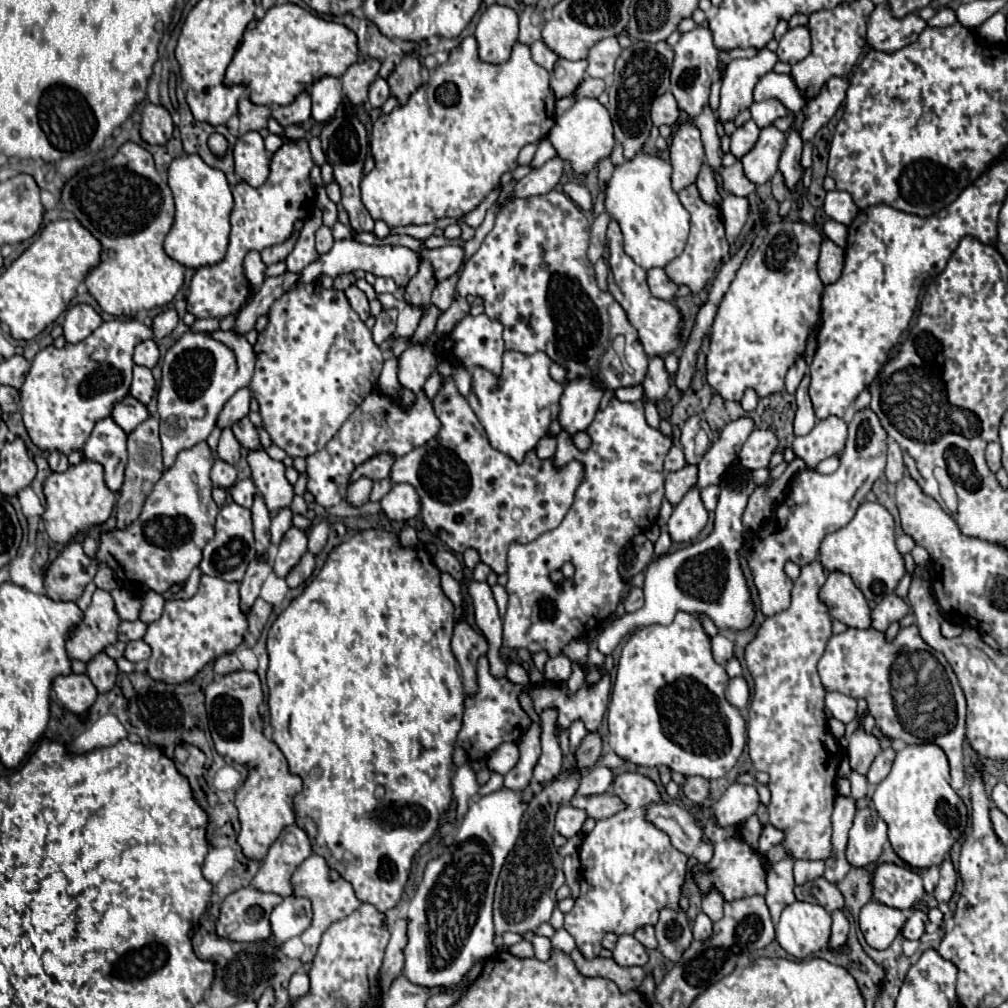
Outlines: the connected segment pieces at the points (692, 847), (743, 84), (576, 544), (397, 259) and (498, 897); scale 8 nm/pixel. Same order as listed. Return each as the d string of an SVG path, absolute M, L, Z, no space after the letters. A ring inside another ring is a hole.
M653 803L645 807L645 819L669 835L675 849L695 857L699 863L707 863L713 855L713 847L705 843L703 827L695 823L693 815L675 803Z
M761 49L751 59L733 59L727 65L723 83L721 83L721 103L717 109L717 117L721 123L733 121L737 113L749 109L753 103L753 87L755 83L773 69L777 63L777 55L769 49Z
M611 399L587 429L591 447L579 451L571 437L561 431L553 465L581 461L583 481L575 491L573 505L553 531L535 541L509 545L507 613L503 617L503 645L527 649L531 655L545 651L549 657L561 655L571 639L593 631L599 621L615 613L617 603L627 595L629 585L621 581L617 565L625 543L655 523L663 501L663 459L671 449L671 437L661 435L645 423L643 401L621 403ZM563 563L573 563L575 575L565 583L553 583L551 571Z
M345 239L345 241L335 241L329 253L317 257L311 265L307 265L301 271L297 283L313 283L323 275L335 279L341 273L353 273L357 269L363 269L365 273L373 273L375 277L391 277L397 283L397 287L403 289L409 283L409 279L419 271L419 263L421 263L421 255L401 245L363 245L359 241Z
M587 733L587 737L581 741L575 761L573 777L555 779L539 795L533 795L529 801L529 807L521 819L521 835L505 859L505 865L499 873L497 887L495 887L495 901L493 901L493 923L495 923L495 939L501 941L501 935L507 931L513 933L527 933L537 929L541 923L549 921L553 909L555 909L555 891L565 883L563 875L563 859L557 853L557 847L553 845L551 833L553 833L553 819L561 805L567 805L571 797L577 791L577 783L581 779L583 769L593 767L599 763L603 755L603 739L599 733Z

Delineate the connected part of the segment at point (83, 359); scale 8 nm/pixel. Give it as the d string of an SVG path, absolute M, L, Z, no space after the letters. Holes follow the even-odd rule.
M113 319L103 323L81 343L69 343L63 349L55 349L51 345L39 351L21 387L21 415L29 439L41 451L59 451L63 455L81 451L95 423L109 417L113 405L127 397L131 385L133 349L147 339L153 339L153 331L137 319ZM99 341L105 341L111 347L111 359L105 363L89 361L89 353Z

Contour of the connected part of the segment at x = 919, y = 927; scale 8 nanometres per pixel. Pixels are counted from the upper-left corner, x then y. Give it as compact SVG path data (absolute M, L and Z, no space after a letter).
M913 909L913 915L907 919L901 935L909 941L917 941L921 939L921 935L925 933L925 921L927 921L927 915L923 911L915 911Z

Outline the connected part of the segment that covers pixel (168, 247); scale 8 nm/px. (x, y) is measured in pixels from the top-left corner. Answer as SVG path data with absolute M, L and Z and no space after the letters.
M183 155L169 165L169 187L175 197L175 223L165 237L165 253L191 269L219 263L227 253L229 213L233 209L225 173L209 167L199 155Z

